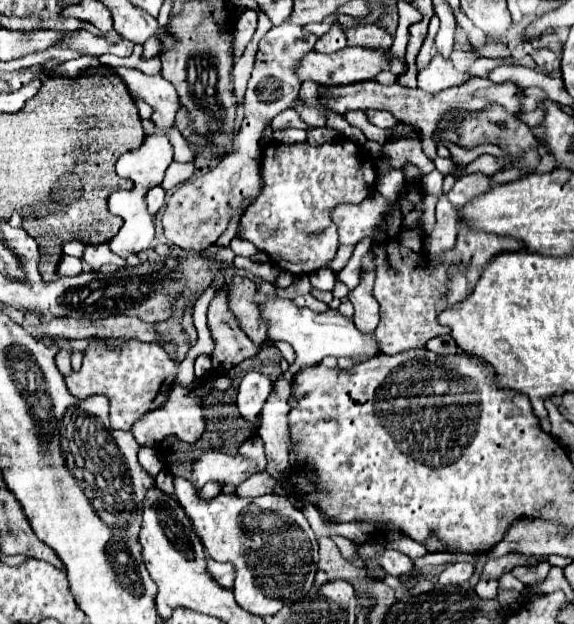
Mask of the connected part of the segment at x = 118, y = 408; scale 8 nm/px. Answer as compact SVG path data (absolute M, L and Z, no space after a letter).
M127 341L121 347L91 343L83 357L79 373L65 377L67 389L79 399L93 393L107 395L111 401L111 427L129 431L131 425L149 409L161 407L167 401L175 375L175 361L165 353L161 345Z

